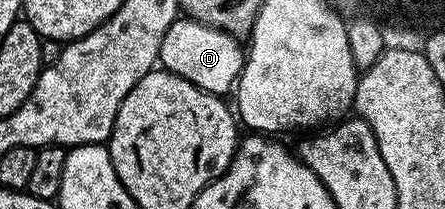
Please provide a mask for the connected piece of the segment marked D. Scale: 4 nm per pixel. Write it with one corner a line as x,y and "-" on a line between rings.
178,16
163,36
159,62
172,74
191,80
191,84
212,94
225,96
228,95
228,90
230,93
236,87
237,78
245,66
247,57
242,43
240,46
237,42
240,41
232,34
224,34
222,30
204,26
201,22
194,22
188,16

